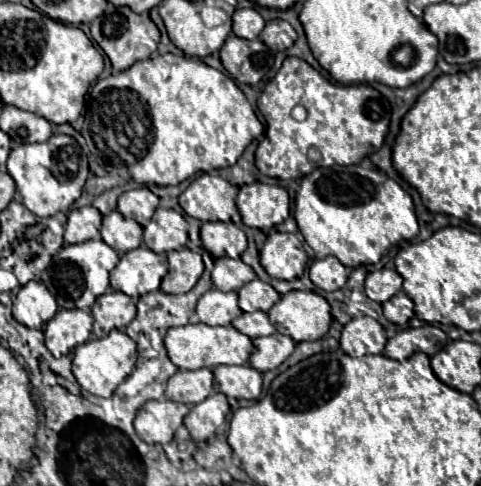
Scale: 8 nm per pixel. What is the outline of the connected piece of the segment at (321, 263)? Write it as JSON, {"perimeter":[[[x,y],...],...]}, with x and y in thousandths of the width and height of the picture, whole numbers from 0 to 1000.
{"perimeter":[[[699,529],[657,533],[644,545],[644,578],[674,599],[703,599],[723,574],[719,549]]]}

